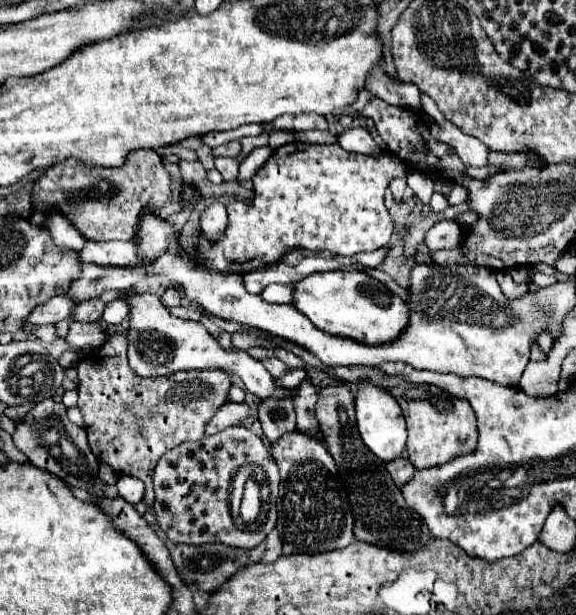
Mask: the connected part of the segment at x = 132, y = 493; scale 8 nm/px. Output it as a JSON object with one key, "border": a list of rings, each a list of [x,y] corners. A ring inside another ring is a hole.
{"border":[[[118,477],[116,487],[120,497],[132,505],[144,499],[144,483],[136,477]]]}

